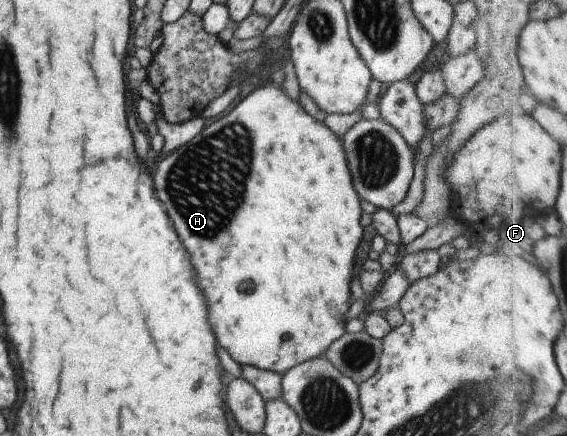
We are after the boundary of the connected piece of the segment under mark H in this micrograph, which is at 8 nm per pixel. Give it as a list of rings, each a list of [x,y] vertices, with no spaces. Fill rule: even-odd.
[[[267,83],[256,87],[248,95],[238,101],[238,104],[228,112],[228,115],[216,119],[207,127],[204,127],[198,135],[194,135],[190,141],[171,151],[154,169],[154,191],[160,203],[164,205],[174,231],[178,233],[178,239],[182,241],[184,249],[188,251],[192,265],[196,267],[200,275],[200,285],[204,287],[204,295],[208,295],[208,313],[212,331],[224,347],[224,351],[230,355],[232,361],[240,365],[252,365],[264,371],[284,374],[308,359],[316,359],[324,355],[328,345],[336,341],[344,332],[344,313],[350,305],[350,282],[352,281],[352,269],[354,269],[354,253],[358,249],[358,243],[362,239],[362,225],[360,225],[360,200],[356,193],[352,193],[350,187],[350,173],[344,163],[344,149],[342,139],[334,135],[322,121],[318,121],[308,115],[298,101],[288,99],[279,86]]]

